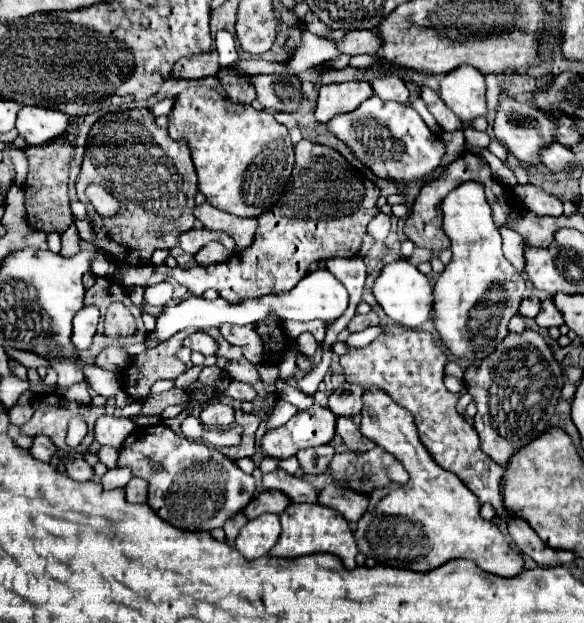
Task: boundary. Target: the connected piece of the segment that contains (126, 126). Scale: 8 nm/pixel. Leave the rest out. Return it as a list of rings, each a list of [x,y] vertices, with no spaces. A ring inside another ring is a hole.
[[[147,108],[109,114],[91,128],[83,166],[81,166],[81,172],[77,178],[77,196],[81,202],[85,202],[89,206],[89,220],[97,234],[95,246],[99,250],[107,252],[115,262],[149,264],[149,258],[155,250],[173,248],[177,244],[179,234],[185,230],[191,230],[197,220],[193,216],[195,194],[197,194],[197,174],[193,168],[187,144],[183,140],[171,140],[167,130],[159,128],[155,124],[155,116]],[[89,184],[103,186],[111,196],[115,196],[121,202],[117,216],[111,216],[111,218],[97,216],[95,208],[91,208],[85,198],[85,188]]]

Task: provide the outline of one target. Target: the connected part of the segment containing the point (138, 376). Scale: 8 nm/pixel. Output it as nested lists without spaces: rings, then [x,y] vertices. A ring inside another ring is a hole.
[[[177,334],[169,342],[149,348],[143,354],[133,358],[131,366],[135,368],[135,380],[133,384],[125,384],[133,400],[143,400],[149,394],[149,388],[153,382],[161,378],[175,380],[179,374],[185,372],[185,364],[177,358],[181,340],[183,340],[183,334]]]

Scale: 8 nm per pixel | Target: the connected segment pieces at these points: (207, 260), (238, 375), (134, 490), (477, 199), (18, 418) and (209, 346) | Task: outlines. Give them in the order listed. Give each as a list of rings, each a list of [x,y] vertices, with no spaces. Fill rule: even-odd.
[[[213,242],[213,244],[207,244],[205,248],[201,248],[199,254],[195,254],[195,262],[201,266],[209,266],[209,264],[217,264],[217,262],[227,260],[231,254],[233,252],[227,252],[221,244]]]
[[[241,358],[237,362],[227,362],[223,370],[227,372],[229,380],[239,380],[239,382],[245,382],[245,384],[251,384],[251,386],[261,382],[257,366],[251,364],[249,360],[245,360],[245,358]]]
[[[131,478],[125,486],[125,498],[129,504],[141,504],[147,500],[147,482],[141,478]]]
[[[465,182],[441,204],[443,230],[451,240],[453,258],[435,284],[433,322],[445,346],[463,360],[483,360],[509,332],[509,320],[519,310],[525,294],[525,276],[501,250],[501,236],[491,216],[485,190],[477,182]]]
[[[17,404],[17,406],[13,406],[13,408],[9,410],[9,418],[11,418],[11,422],[13,422],[13,424],[17,424],[17,426],[25,424],[31,416],[33,416],[33,408],[31,408],[29,404],[27,404],[27,406]]]
[[[195,332],[195,334],[187,336],[187,338],[183,340],[183,346],[189,348],[189,350],[193,350],[193,352],[201,352],[203,356],[211,356],[211,354],[215,354],[215,350],[217,350],[215,340],[213,340],[211,336],[203,334],[203,332]]]

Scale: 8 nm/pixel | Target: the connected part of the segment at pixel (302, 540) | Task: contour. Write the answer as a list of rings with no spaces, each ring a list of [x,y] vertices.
[[[289,504],[285,512],[281,514],[281,536],[279,542],[271,548],[271,556],[281,558],[297,558],[305,554],[317,554],[317,552],[329,552],[341,558],[347,570],[355,568],[355,556],[359,554],[353,532],[349,528],[349,522],[335,512],[333,508],[321,506],[321,504]]]

